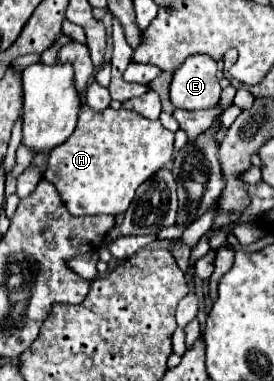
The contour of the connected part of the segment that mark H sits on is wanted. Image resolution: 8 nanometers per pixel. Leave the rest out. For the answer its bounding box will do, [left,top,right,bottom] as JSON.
[44,106,174,216]

